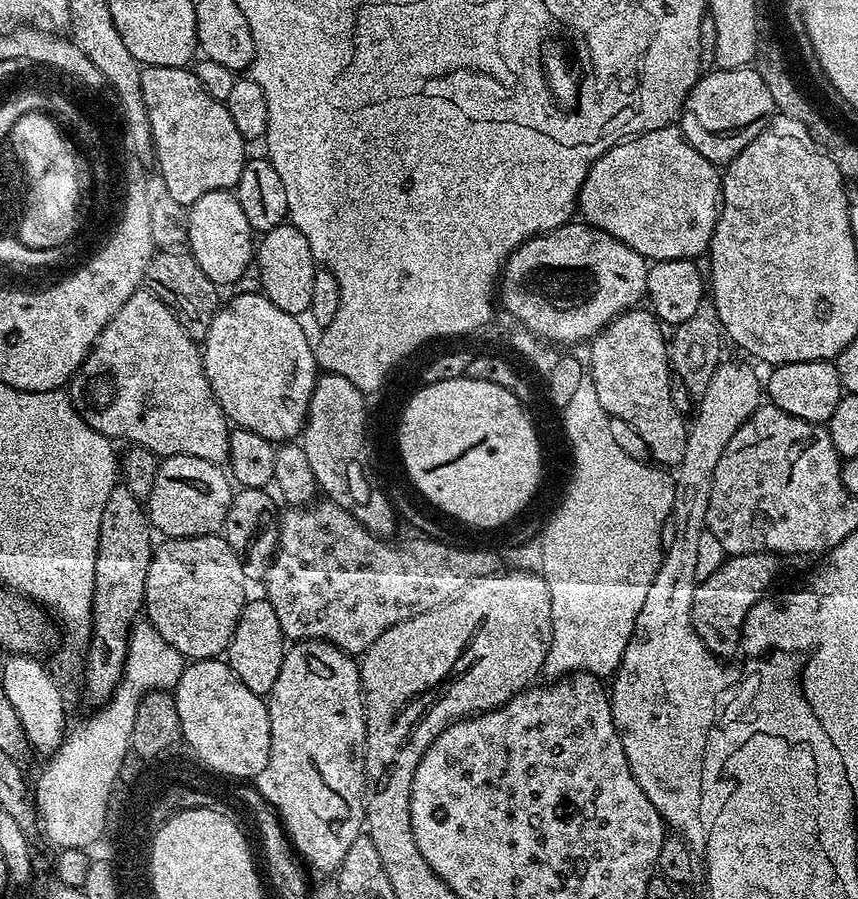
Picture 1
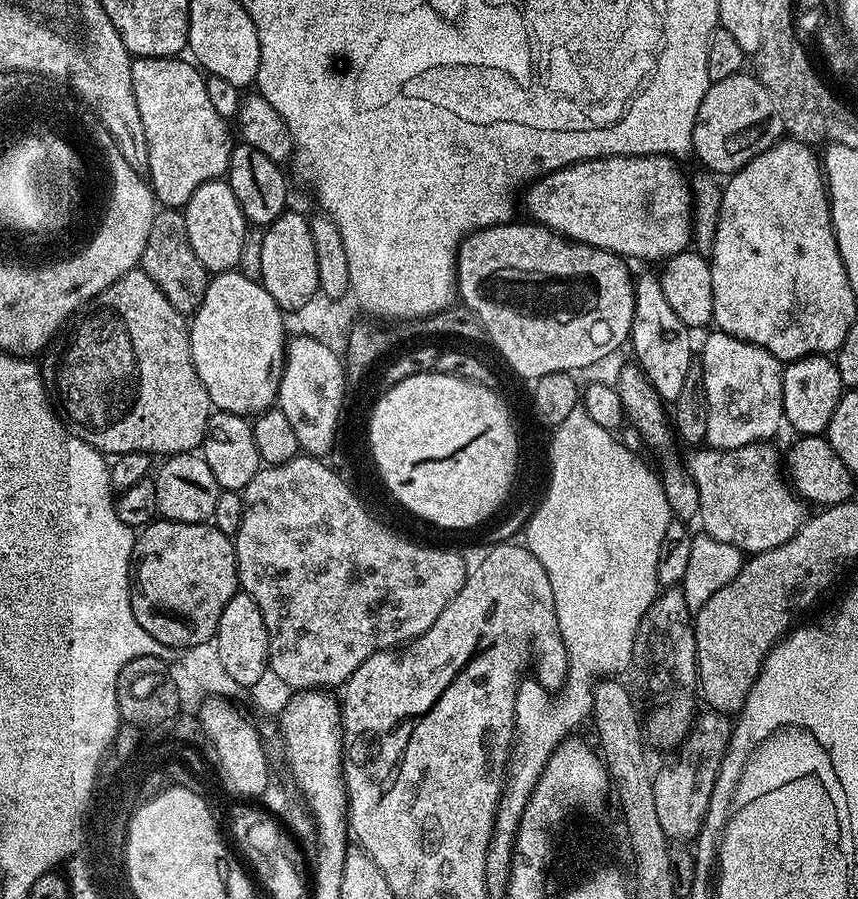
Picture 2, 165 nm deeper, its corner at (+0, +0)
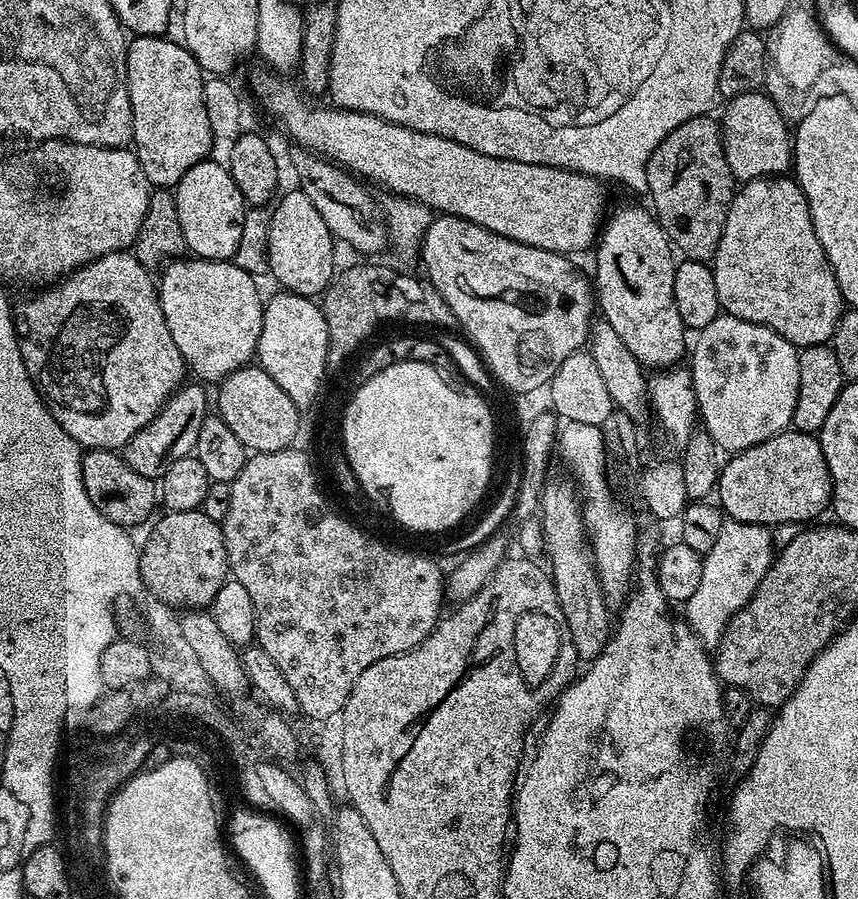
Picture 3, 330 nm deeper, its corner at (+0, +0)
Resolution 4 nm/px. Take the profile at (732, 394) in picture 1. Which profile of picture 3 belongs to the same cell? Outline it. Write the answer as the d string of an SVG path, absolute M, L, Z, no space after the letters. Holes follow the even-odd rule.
M727 314L716 316L710 326L699 329L695 336L696 345L693 348L691 345L690 348L690 371L698 416L702 421L703 431L714 438L714 442L724 453L735 454L750 446L758 446L758 442L774 438L791 425L794 406L798 402L800 353L796 345L766 326Z

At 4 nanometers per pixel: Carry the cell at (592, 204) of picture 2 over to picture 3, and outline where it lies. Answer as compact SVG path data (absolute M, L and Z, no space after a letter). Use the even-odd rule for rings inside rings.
M263 71L253 78L252 88L256 91L257 98L264 103L265 110L296 139L295 143L299 147L307 148L317 156L327 157L349 173L365 181L373 180L374 183L389 188L389 193L420 200L437 213L461 216L463 220L488 228L494 234L502 234L506 238L538 246L542 250L573 254L572 252L580 252L583 248L591 249L597 243L598 233L606 219L605 185L597 177L587 176L585 172L573 172L571 168L494 158L487 151L470 150L470 146L462 146L462 142L454 142L438 134L419 132L401 124L391 124L374 114L313 102L302 95L296 84L287 84L284 81L287 79L271 71Z

